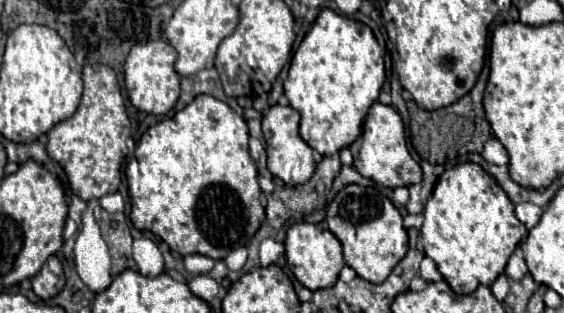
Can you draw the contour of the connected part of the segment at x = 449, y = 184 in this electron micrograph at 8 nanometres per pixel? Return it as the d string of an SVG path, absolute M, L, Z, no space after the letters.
M473 162L445 170L423 210L423 250L457 294L471 294L479 284L491 286L524 234L505 190Z

